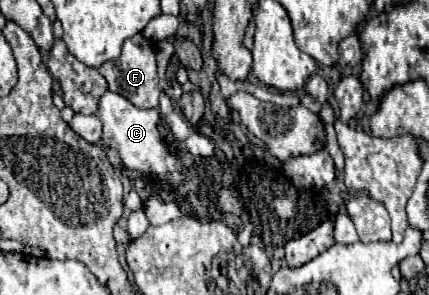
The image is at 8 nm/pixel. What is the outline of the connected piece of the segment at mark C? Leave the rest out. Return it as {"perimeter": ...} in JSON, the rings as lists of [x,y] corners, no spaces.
{"perimeter":[[[105,91],[105,95],[99,99],[97,117],[103,123],[103,137],[101,141],[107,147],[117,147],[119,157],[125,167],[137,169],[141,173],[157,173],[163,175],[171,183],[181,183],[185,179],[183,165],[175,153],[167,149],[163,143],[157,123],[159,123],[159,111],[157,109],[139,109],[133,103],[129,103],[125,97]]]}

